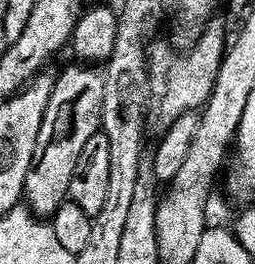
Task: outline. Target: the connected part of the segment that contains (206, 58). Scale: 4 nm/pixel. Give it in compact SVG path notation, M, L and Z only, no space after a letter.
M211 20L206 23L202 33L197 35L195 42L198 43L183 58L174 58L173 48L165 46L161 40L155 41L149 47L152 118L153 121L155 118L162 128L170 127L180 116L201 111L216 84L216 74L228 45L228 34L226 38L225 28L218 20Z

